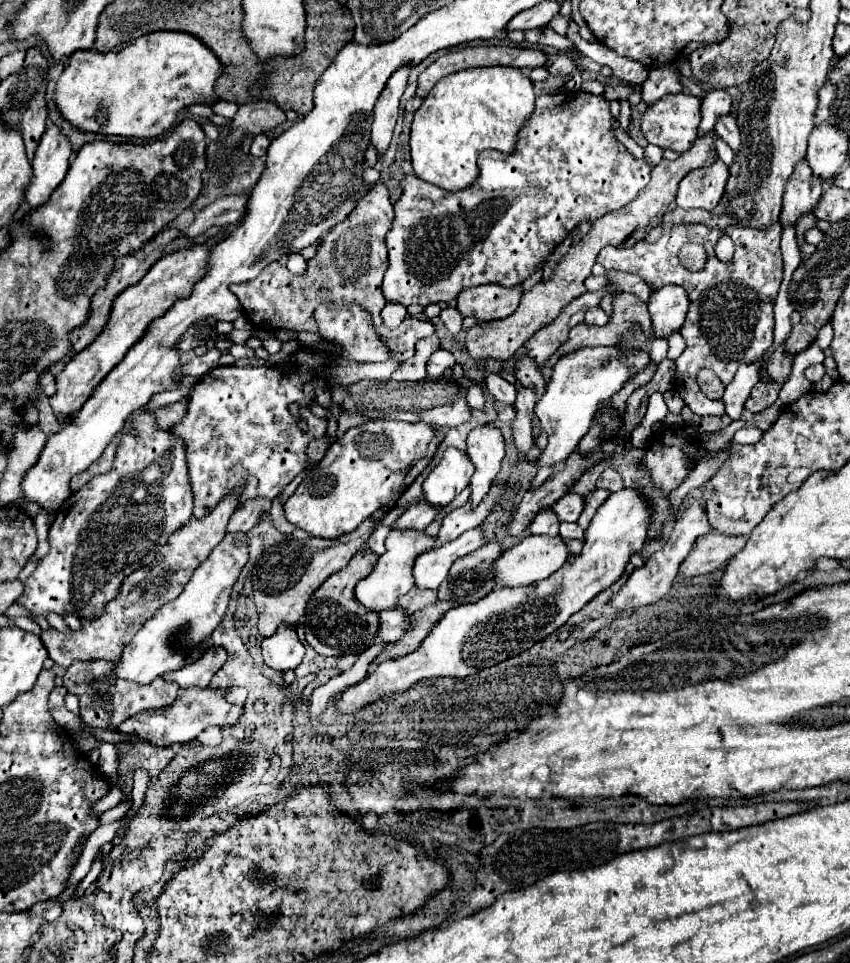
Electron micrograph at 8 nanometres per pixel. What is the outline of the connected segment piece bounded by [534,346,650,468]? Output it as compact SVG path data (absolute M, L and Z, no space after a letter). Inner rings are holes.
M616 346L582 348L558 360L558 364L552 370L546 392L534 408L542 424L542 430L548 434L548 446L542 450L540 458L536 460L538 468L566 462L566 458L576 450L582 436L590 430L592 416L598 404L614 396L624 386L624 382L628 380L628 372L636 376L650 364L650 360L648 356L644 356L644 352L636 352L636 354L632 352L632 360L628 360L628 364L620 364L620 360L616 360ZM628 364L632 364L632 368L628 368Z

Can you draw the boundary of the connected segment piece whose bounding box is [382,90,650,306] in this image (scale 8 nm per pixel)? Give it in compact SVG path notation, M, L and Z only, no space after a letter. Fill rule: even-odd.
M558 92L558 94L542 94L536 98L536 108L532 112L532 116L528 116L528 120L522 124L518 138L516 138L516 148L510 154L498 152L498 150L484 150L478 156L478 166L480 166L480 174L478 180L474 184L470 184L464 190L458 192L444 192L438 186L420 180L416 174L406 174L400 182L402 186L402 196L398 198L398 202L394 204L394 220L392 226L386 234L386 246L388 246L388 258L390 258L390 266L386 270L384 282L382 282L382 292L386 296L386 300L390 302L400 302L404 306L410 304L434 304L434 302L450 302L458 296L460 290L470 288L470 286L480 286L480 284L500 284L504 288L512 288L520 282L524 282L526 278L530 278L548 258L548 254L552 254L552 250L564 242L564 238L584 220L594 222L598 218L602 218L604 214L612 212L612 210L620 210L624 208L630 200L636 198L636 194L650 182L650 166L646 162L640 162L638 158L634 158L626 146L614 136L614 116L610 114L610 100L606 100L604 94L588 94L588 92Z

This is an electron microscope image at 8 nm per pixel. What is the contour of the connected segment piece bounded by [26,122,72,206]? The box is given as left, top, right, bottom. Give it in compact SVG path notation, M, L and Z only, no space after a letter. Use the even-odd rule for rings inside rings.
M50 122L32 160L34 178L26 190L26 200L30 206L44 204L50 192L64 180L70 164L70 154L72 144L68 136L64 136L62 128Z

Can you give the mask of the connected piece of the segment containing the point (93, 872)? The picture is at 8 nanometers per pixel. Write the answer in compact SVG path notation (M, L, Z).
M98 854L96 858L94 858L94 862L92 862L92 868L90 868L90 872L78 882L78 886L76 886L76 892L74 892L74 896L72 898L80 898L80 894L98 878L98 874L100 874L100 870L102 870L102 856Z

